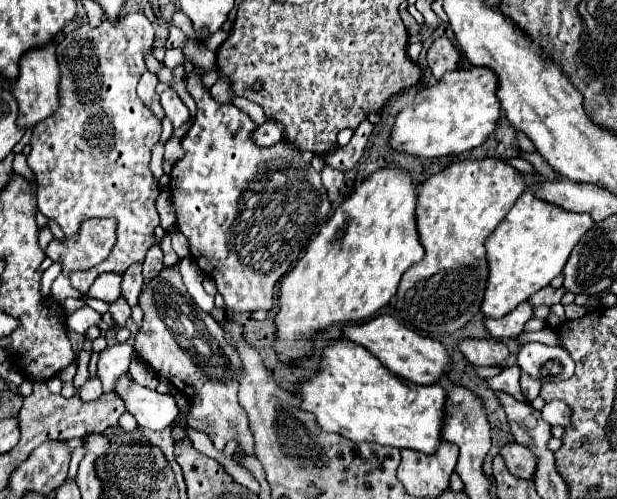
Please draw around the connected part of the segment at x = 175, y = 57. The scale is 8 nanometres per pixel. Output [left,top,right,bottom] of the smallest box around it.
[163,49,185,69]

